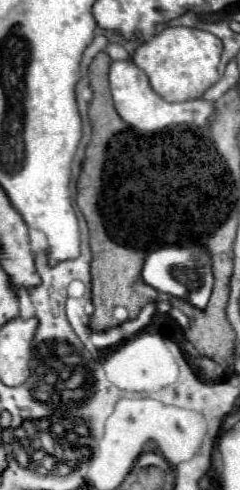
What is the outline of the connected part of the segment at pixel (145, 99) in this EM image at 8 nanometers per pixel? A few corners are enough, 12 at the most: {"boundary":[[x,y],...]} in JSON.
{"boundary":[[129,58],[109,84],[119,116],[143,132],[205,126],[213,102],[167,102]]}

